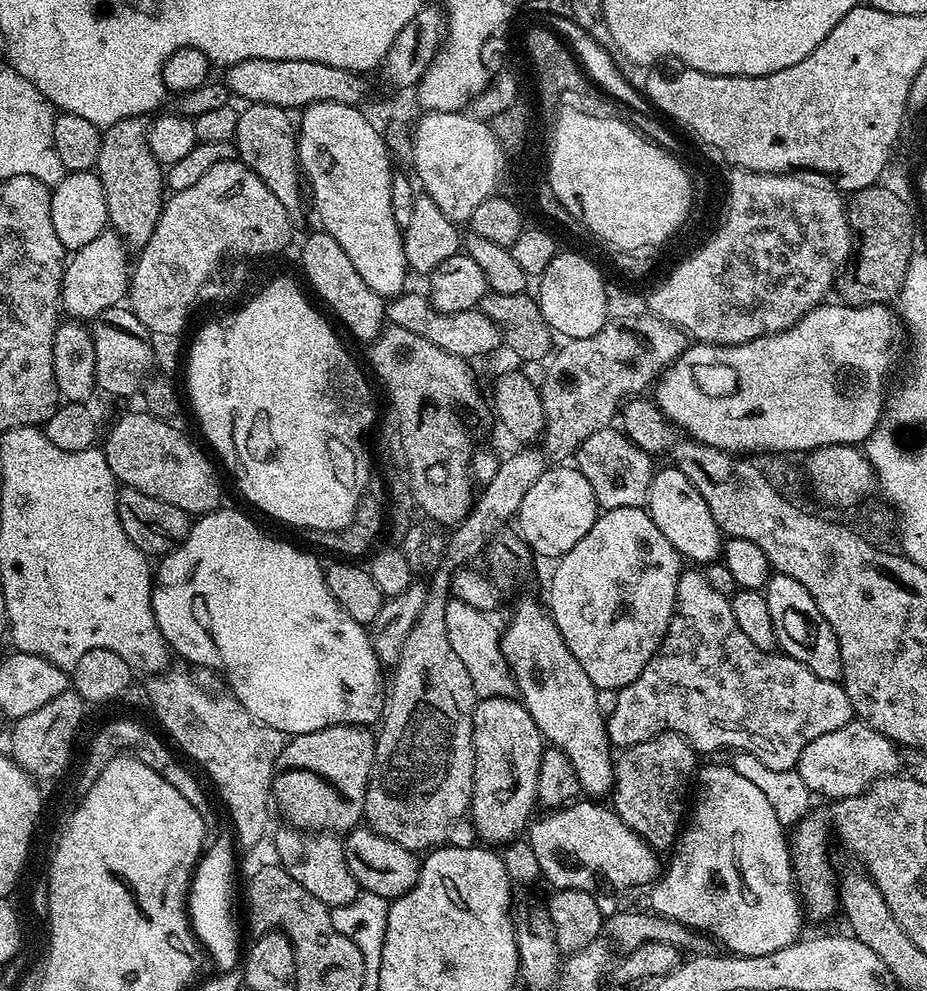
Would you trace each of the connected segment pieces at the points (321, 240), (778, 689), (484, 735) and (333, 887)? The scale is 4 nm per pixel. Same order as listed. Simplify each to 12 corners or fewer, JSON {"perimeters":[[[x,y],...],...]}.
{"perimeters":[[[329,232],[300,248],[307,287],[360,340],[379,338],[386,300]],[[703,571],[608,741],[676,732],[795,769],[843,683],[758,650]],[[519,699],[476,701],[470,820],[503,846],[537,811],[546,741]],[[291,826],[274,832],[279,867],[334,909],[360,893],[344,842]]]}

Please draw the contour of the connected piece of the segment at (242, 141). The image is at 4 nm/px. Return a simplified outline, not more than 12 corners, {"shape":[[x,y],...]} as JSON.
{"shape":[[239,109],[236,155],[296,214],[306,196],[289,109]]}

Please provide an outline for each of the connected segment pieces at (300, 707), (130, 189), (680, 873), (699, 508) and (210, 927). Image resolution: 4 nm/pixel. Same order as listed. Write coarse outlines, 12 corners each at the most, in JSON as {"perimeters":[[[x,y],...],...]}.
{"perimeters":[[[221,506],[159,561],[164,643],[289,737],[371,725],[369,629]],[[145,117],[103,129],[94,169],[111,231],[142,249],[166,176]],[[703,765],[651,911],[737,956],[802,936],[790,840]],[[665,466],[648,517],[685,561],[715,564],[725,537],[690,478]],[[234,836],[207,845],[189,883],[196,939],[216,970],[237,969]]]}

